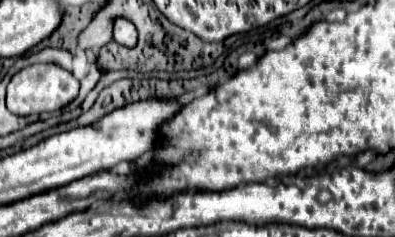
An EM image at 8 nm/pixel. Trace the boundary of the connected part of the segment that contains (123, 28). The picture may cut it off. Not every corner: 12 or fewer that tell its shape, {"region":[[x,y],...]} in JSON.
{"region":[[119,17],[113,39],[125,47],[135,47],[137,29],[131,21]]}

